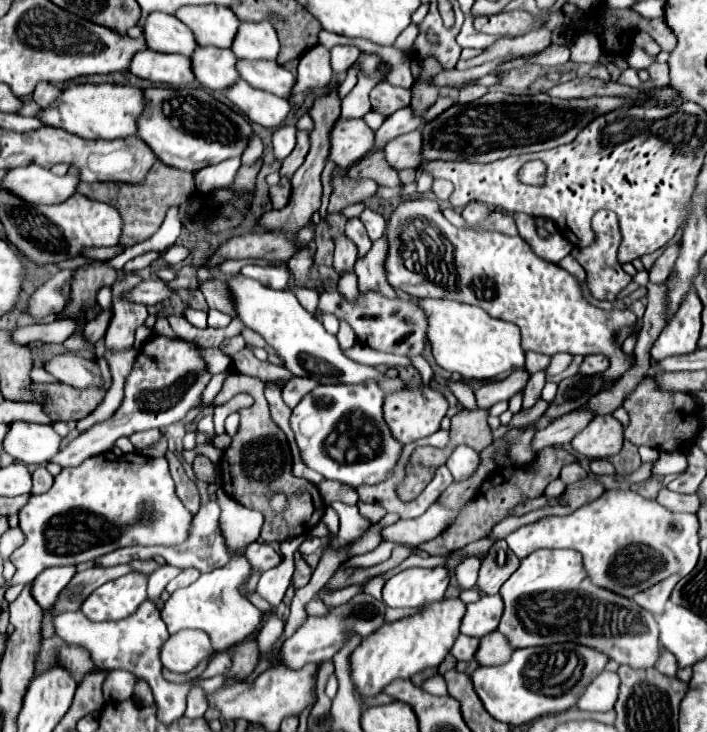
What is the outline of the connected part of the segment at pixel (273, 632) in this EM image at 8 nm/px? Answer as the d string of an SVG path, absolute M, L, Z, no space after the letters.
M269 612L269 620L263 624L261 632L257 634L259 654L267 654L267 652L275 646L277 638L279 638L281 632L283 632L283 626L285 626L285 622L283 622L275 612Z

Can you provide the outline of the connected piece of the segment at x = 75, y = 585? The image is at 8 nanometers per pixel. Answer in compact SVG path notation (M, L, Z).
M121 564L121 566L113 566L113 568L89 568L89 570L77 572L71 578L71 582L65 586L65 590L59 594L55 606L45 612L45 620L43 620L43 628L41 628L43 638L51 638L55 634L55 626L53 626L53 618L51 616L79 610L83 600L93 590L97 590L99 586L103 586L105 582L109 582L113 578L129 574L129 572L133 572L133 568L129 564Z

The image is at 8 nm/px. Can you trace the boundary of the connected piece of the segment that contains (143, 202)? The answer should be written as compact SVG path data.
M163 164L163 170L151 170L141 184L127 184L127 182L93 182L93 184L87 184L87 182L81 182L77 186L77 192L87 196L89 200L111 204L121 214L123 230L119 236L119 246L129 248L137 242L151 238L157 232L157 228L161 226L167 208L181 206L183 202L189 200L189 196L195 192L195 182L193 182L191 172L185 172L179 168L169 168Z

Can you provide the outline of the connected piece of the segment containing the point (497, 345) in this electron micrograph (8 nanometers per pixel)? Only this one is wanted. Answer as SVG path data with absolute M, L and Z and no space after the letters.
M419 298L419 308L427 318L427 340L437 364L447 372L459 372L467 380L487 380L507 370L525 368L519 328L511 322L491 318L483 308L453 300Z

